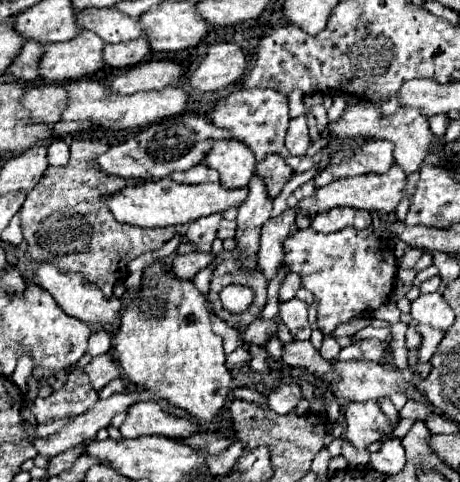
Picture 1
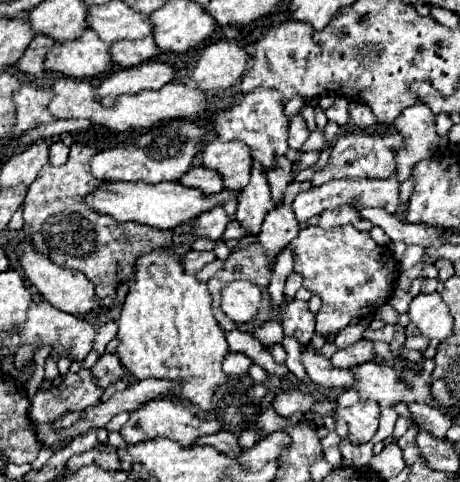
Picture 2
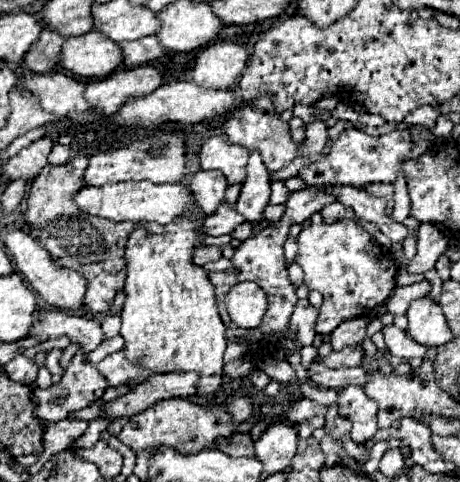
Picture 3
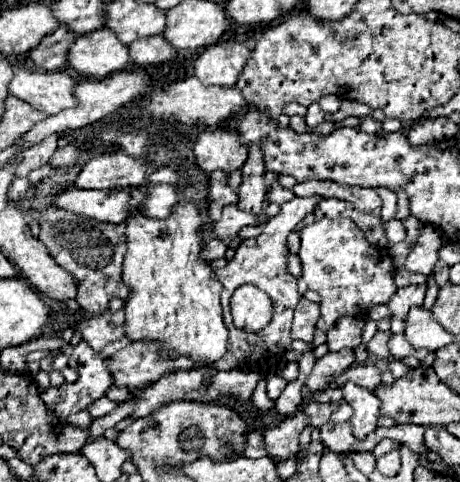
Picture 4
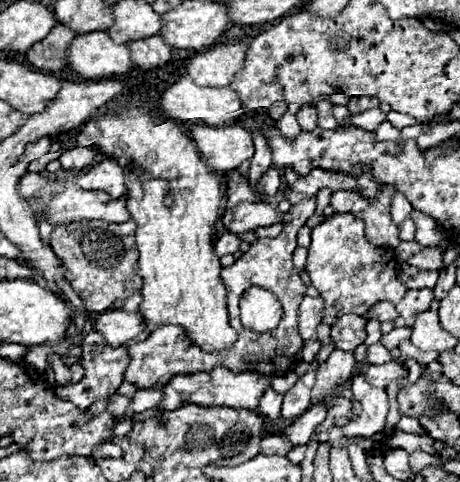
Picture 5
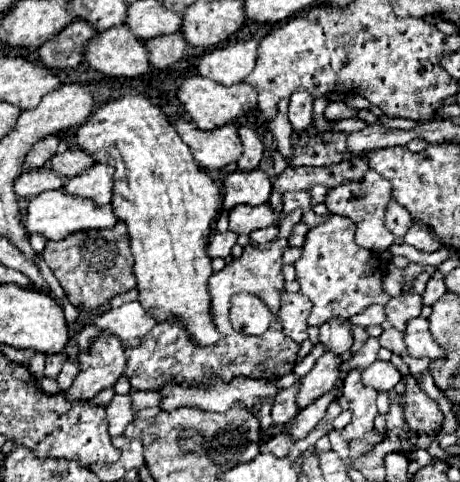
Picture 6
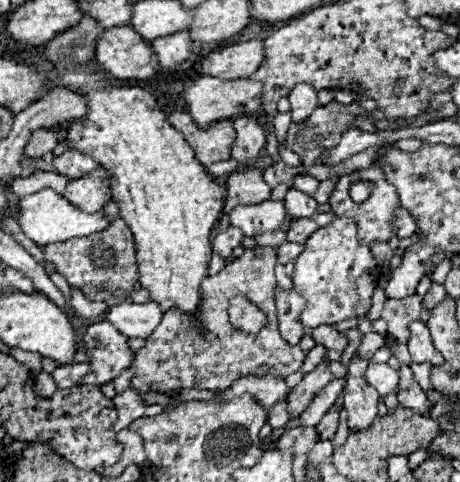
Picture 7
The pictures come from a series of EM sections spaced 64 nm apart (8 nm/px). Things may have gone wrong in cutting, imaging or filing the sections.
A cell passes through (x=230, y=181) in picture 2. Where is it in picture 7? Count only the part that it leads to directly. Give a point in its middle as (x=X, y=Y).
(x=212, y=144)

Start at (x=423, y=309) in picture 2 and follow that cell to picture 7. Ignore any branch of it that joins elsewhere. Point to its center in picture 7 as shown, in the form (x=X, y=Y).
(x=421, y=349)

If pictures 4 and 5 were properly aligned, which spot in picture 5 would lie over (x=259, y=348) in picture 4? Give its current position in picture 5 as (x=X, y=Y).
(x=267, y=346)

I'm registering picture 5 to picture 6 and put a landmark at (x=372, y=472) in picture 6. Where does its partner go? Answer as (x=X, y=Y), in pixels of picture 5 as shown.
(x=380, y=470)

